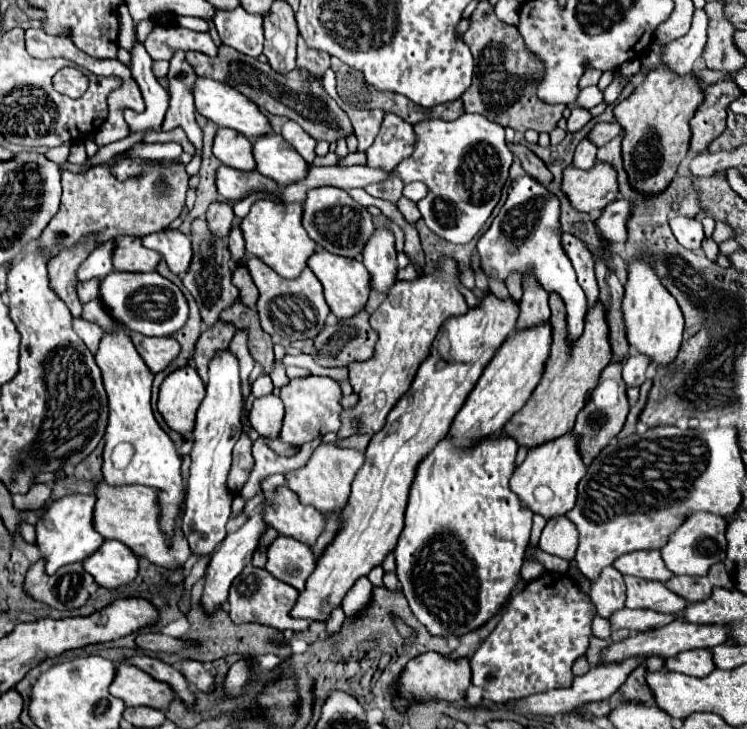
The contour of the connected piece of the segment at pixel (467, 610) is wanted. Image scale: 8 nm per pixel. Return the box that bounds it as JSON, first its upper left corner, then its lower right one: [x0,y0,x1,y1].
[394,434,532,638]

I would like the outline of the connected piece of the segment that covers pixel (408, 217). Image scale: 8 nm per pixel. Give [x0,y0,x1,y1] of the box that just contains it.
[398,196,420,224]

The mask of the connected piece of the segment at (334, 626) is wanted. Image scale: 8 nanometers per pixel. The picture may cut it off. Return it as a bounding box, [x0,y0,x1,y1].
[326,607,345,636]

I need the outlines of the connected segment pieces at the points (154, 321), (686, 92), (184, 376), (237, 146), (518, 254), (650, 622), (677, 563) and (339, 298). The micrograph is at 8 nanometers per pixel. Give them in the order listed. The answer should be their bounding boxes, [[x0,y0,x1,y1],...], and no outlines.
[[100,272,188,336],[614,68,700,196],[156,364,204,434],[214,128,254,170],[478,176,586,342],[610,608,678,632],[660,512,726,576],[308,250,370,320]]

